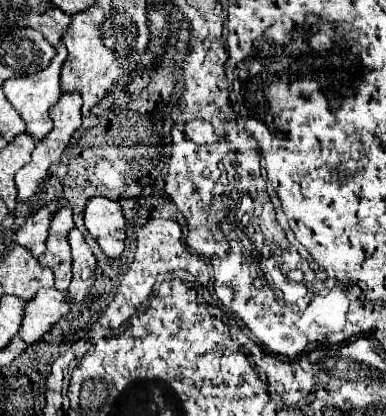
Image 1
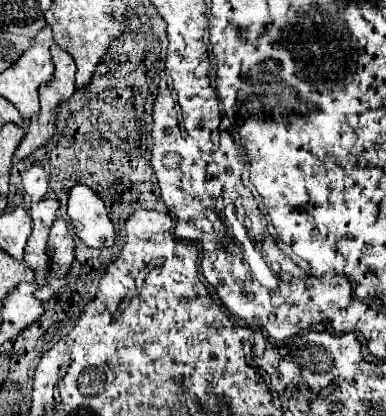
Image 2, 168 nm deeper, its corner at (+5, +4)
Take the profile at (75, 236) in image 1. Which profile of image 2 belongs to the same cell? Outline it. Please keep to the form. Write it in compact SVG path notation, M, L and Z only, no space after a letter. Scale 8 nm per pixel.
M56 219L52 229L50 229L50 239L48 239L48 255L50 255L50 273L48 273L48 283L36 293L40 301L48 301L60 293L60 289L66 285L66 275L76 259L74 251L74 239L68 233L66 221Z

